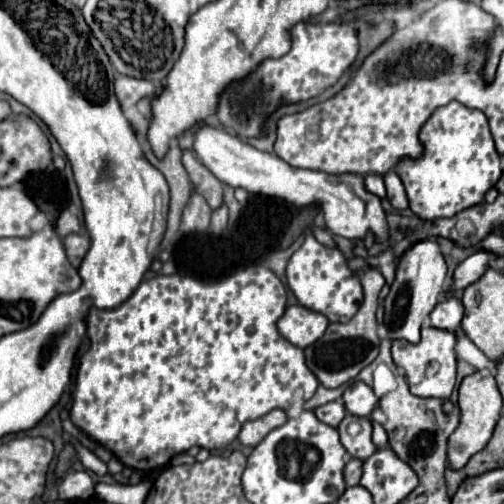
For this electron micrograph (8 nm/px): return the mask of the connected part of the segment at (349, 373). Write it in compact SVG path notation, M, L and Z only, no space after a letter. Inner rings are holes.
M368 267L368 271L362 273L362 287L364 287L364 303L360 305L360 311L348 323L330 323L326 333L314 345L304 349L308 369L318 377L318 381L324 387L338 387L338 385L354 379L378 355L380 339L376 335L374 313L378 307L380 289L384 287L384 277L376 269Z

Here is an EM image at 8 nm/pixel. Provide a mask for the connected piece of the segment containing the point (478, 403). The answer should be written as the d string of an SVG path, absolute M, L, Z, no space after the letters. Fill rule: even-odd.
M480 369L480 371L474 371L472 375L466 375L458 389L458 407L460 407L460 425L448 441L448 465L452 469L464 467L466 461L474 453L482 451L488 439L492 437L494 425L502 411L502 395L498 391L496 377L488 369Z

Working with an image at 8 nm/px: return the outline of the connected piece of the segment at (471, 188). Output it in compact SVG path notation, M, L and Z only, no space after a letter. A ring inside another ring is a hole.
M458 101L438 107L420 131L420 141L426 151L420 159L402 159L398 177L404 183L410 209L426 221L452 217L462 209L482 203L482 197L500 179L500 155L494 149L494 139L488 129L486 115L468 109Z

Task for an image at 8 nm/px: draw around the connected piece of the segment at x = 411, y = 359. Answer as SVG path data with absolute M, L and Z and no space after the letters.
M422 327L422 339L418 345L410 345L408 341L392 341L392 359L394 363L404 371L408 387L418 397L440 397L448 399L454 385L456 385L456 353L454 353L456 337L450 331L434 329L434 327Z

